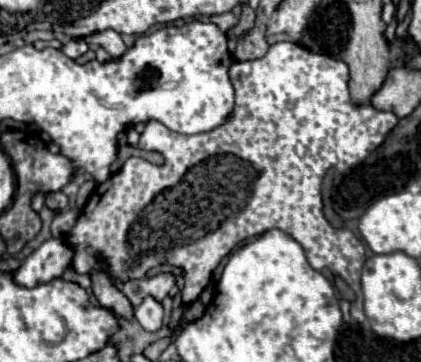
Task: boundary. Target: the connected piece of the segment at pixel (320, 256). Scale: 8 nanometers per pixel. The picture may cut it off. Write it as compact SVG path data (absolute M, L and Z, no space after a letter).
M293 42L273 44L263 58L233 62L229 76L235 88L233 122L227 122L209 134L195 136L171 132L157 120L145 124L137 146L163 154L165 164L155 166L141 158L129 158L117 174L107 182L97 184L81 210L77 224L67 234L73 248L71 268L77 274L89 274L95 268L101 268L117 286L135 278L145 278L145 274L159 264L177 266L185 272L185 286L181 290L183 304L193 304L209 284L217 264L237 244L255 238L269 228L279 228L305 248L307 260L315 270L329 268L353 288L357 302L351 304L351 318L359 324L365 322L359 284L365 248L351 230L333 228L325 220L321 182L329 168L341 168L345 172L363 162L385 140L399 118L393 112L375 110L369 102L359 106L353 104L347 88L349 70L345 62L327 54L309 52Z

